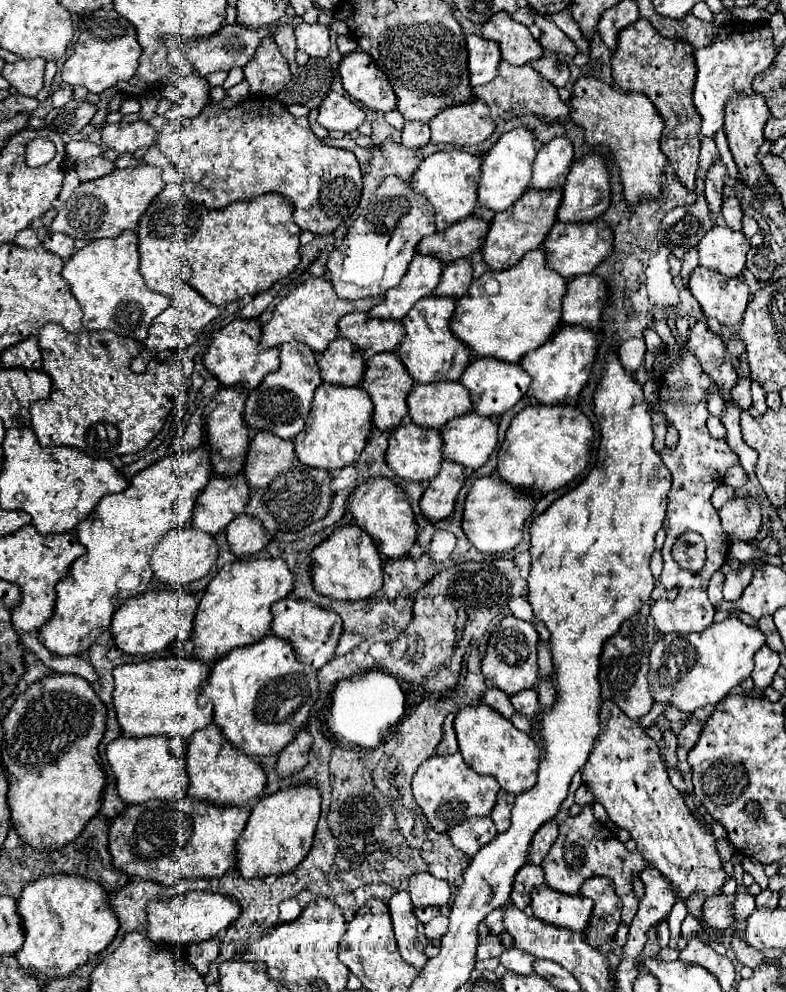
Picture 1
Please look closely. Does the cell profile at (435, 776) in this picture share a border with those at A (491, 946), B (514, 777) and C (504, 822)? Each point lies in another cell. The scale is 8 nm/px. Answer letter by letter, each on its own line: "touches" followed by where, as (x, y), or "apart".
A: apart
B: touches (477, 771)
C: touches (495, 801)

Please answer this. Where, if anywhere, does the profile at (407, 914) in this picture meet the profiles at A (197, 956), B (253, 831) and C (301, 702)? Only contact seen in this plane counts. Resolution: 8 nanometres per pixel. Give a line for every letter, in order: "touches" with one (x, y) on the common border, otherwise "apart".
A: apart
B: apart
C: apart

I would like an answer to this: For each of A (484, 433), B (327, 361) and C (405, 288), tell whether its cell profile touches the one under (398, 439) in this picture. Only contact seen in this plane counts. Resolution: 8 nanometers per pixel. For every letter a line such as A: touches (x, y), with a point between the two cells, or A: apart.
A: touches (441, 444)
B: apart
C: apart

